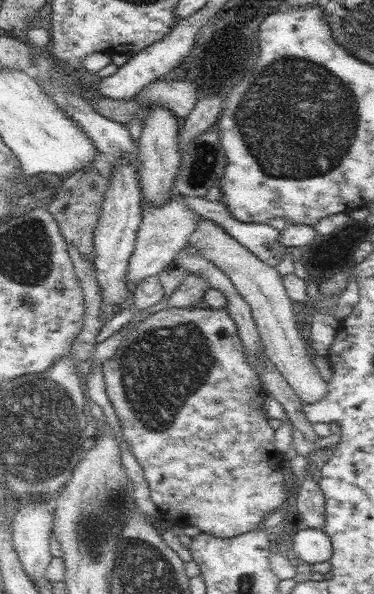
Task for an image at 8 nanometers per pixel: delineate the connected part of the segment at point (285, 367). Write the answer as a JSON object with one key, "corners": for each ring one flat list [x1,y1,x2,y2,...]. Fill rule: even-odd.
{"corners":[[203,217,199,218,187,245,196,248,231,279,238,293,250,306,259,336,266,348,265,356,281,371,304,404,317,404,327,394,328,382,323,381,312,359,307,356,306,340,296,327,293,300,283,286,279,271,239,244,222,226]]}

